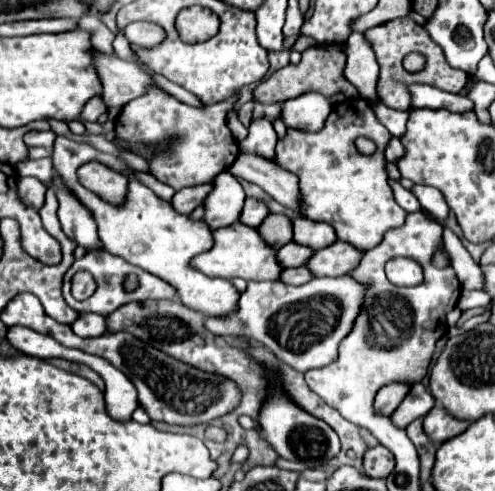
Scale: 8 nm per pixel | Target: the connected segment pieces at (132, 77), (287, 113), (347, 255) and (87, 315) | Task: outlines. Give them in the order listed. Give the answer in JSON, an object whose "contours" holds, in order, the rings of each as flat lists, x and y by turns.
{"contours":[[[97,52,95,60,103,84,103,102,107,106,125,106,133,98,145,94,147,88,157,88,155,80,141,70,137,62,121,60,103,52]],[[307,92,307,94,301,94,293,100,287,100,283,104,281,118,289,128,315,132,315,130,323,128,331,110,333,110,333,106,323,94]],[[333,242,331,246,317,250,313,258,309,260,309,270,315,276,341,276,353,272,357,268,357,262,361,262,363,252,355,246,349,246,349,242]],[[81,312,71,326,73,326,75,334,81,336,81,338,103,336,103,334,107,332,105,316,101,316,101,314,91,314,91,312]]]}

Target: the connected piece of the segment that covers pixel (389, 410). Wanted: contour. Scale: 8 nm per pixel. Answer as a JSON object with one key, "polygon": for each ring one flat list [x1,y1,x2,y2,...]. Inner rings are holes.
{"polygon":[[391,382,389,386,383,386,375,398,375,410,381,414,393,414,393,410,397,410,397,406,403,402,409,390,411,386,403,382]]}

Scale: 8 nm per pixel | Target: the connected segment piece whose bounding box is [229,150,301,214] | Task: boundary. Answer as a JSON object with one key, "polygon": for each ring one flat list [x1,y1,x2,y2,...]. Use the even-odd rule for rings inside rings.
{"polygon":[[239,152,237,160,229,168,231,174,237,178,245,178,257,186,261,186,267,194,271,194,277,202,291,208,295,214,299,214,299,182,293,172,281,168,275,162,269,162,267,158]]}

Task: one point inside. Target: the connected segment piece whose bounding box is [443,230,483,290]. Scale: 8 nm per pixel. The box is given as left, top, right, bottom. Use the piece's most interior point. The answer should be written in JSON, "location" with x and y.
{"location":[469,273]}

